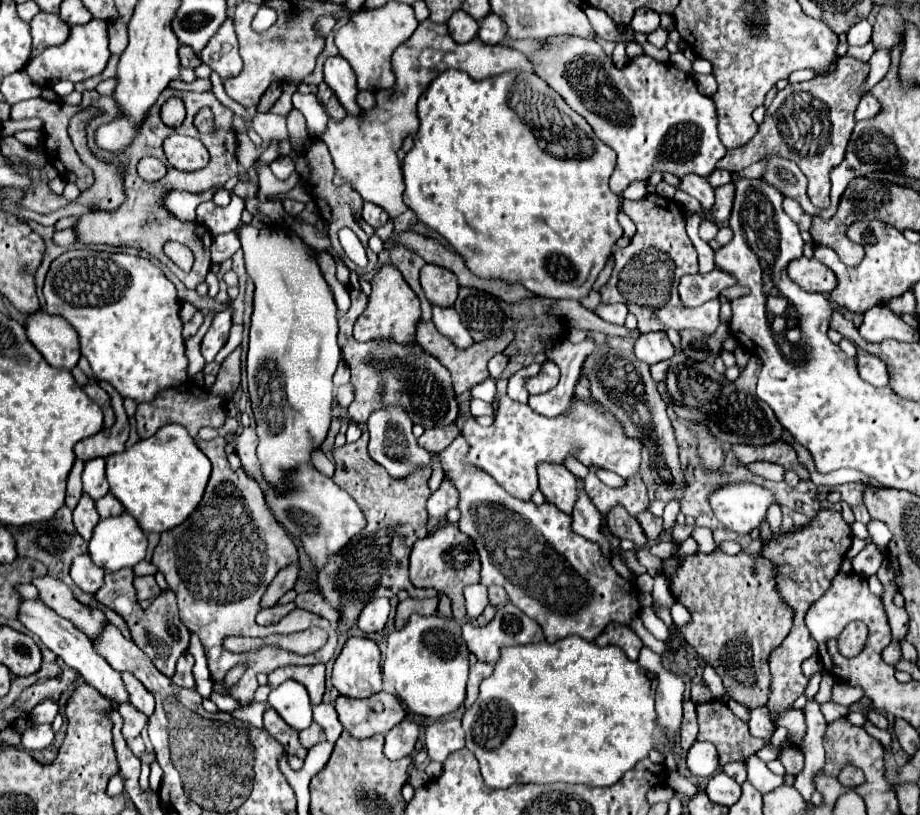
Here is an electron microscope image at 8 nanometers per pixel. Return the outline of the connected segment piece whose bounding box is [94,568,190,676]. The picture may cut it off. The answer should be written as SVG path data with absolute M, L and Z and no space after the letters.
M120 568L116 572L108 572L104 578L104 586L94 596L100 604L110 606L114 612L118 612L126 620L136 646L146 652L146 656L154 662L154 666L162 674L172 676L176 670L176 660L180 654L186 652L186 642L190 638L188 628L178 618L176 596L172 590L166 590L156 598L156 602L152 602L152 606L148 610L142 610L136 600L136 590L132 586L132 580L134 580L132 568Z

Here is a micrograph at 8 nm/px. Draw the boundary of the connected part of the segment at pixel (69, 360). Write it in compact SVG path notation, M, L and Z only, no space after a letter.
M36 310L26 318L26 336L50 366L72 370L80 358L76 330L60 316Z

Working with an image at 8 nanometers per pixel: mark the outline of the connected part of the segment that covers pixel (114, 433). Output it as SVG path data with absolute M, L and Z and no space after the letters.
M100 382L100 386L110 394L112 398L112 408L114 408L114 414L116 414L116 422L114 426L110 428L102 428L98 434L90 436L90 438L84 438L80 440L76 446L74 446L74 454L76 458L80 460L92 460L92 458L106 458L110 454L116 454L116 452L122 452L124 450L124 444L128 440L128 416L124 412L124 406L122 406L122 396L116 392L116 388L112 388L112 384L108 382Z

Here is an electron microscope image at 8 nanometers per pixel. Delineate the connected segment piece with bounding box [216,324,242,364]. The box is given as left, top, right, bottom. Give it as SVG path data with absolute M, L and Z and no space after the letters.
M232 324L232 330L230 330L230 338L228 338L228 342L224 344L224 348L216 354L216 362L218 364L222 364L224 362L224 358L236 348L236 346L240 346L240 342L242 342L242 326L240 324Z

